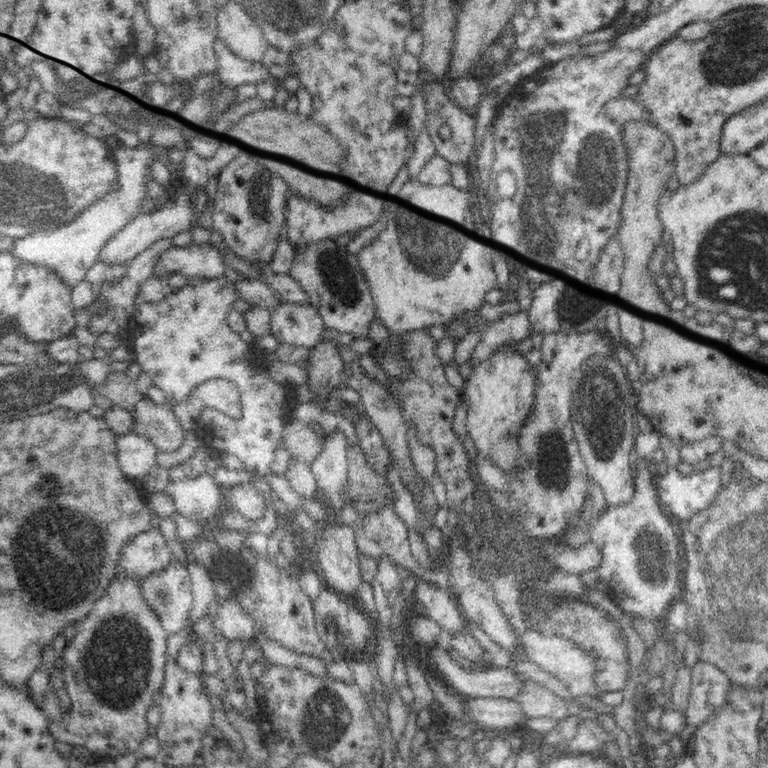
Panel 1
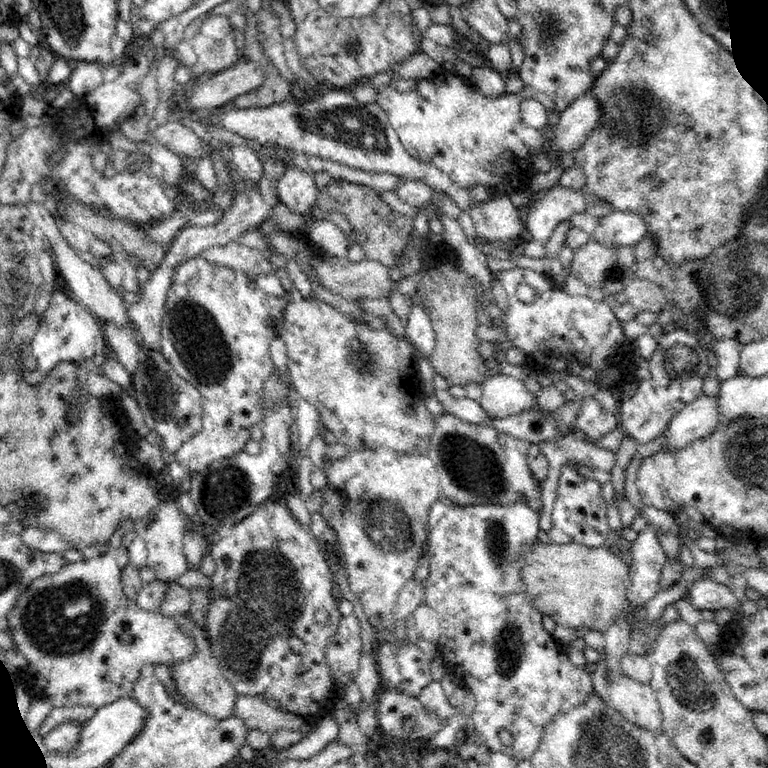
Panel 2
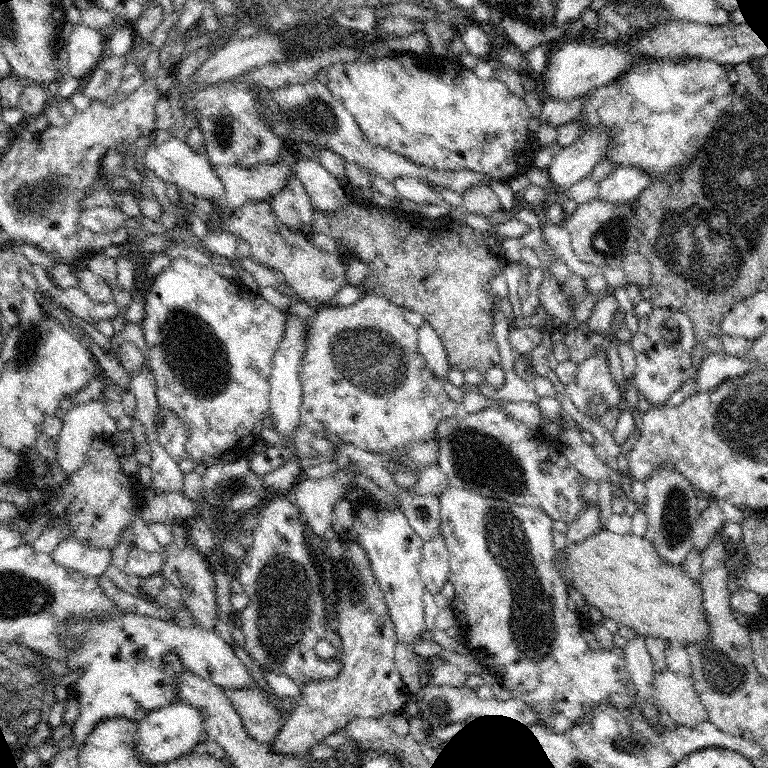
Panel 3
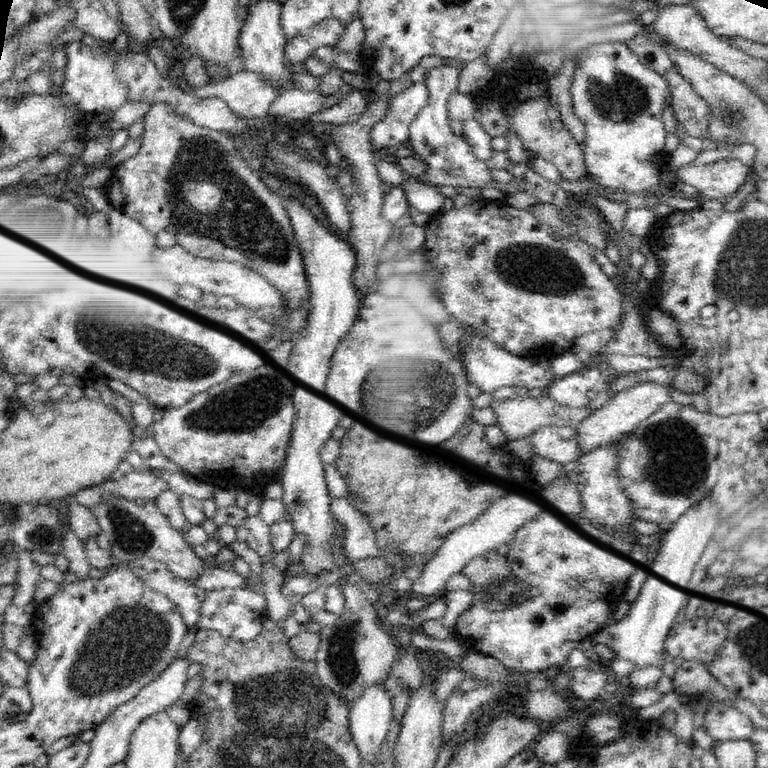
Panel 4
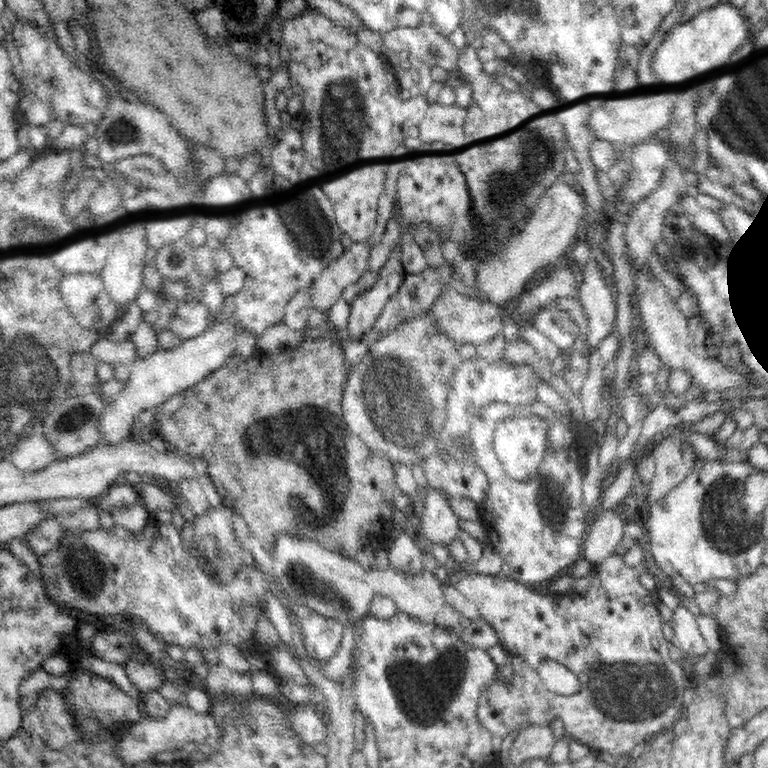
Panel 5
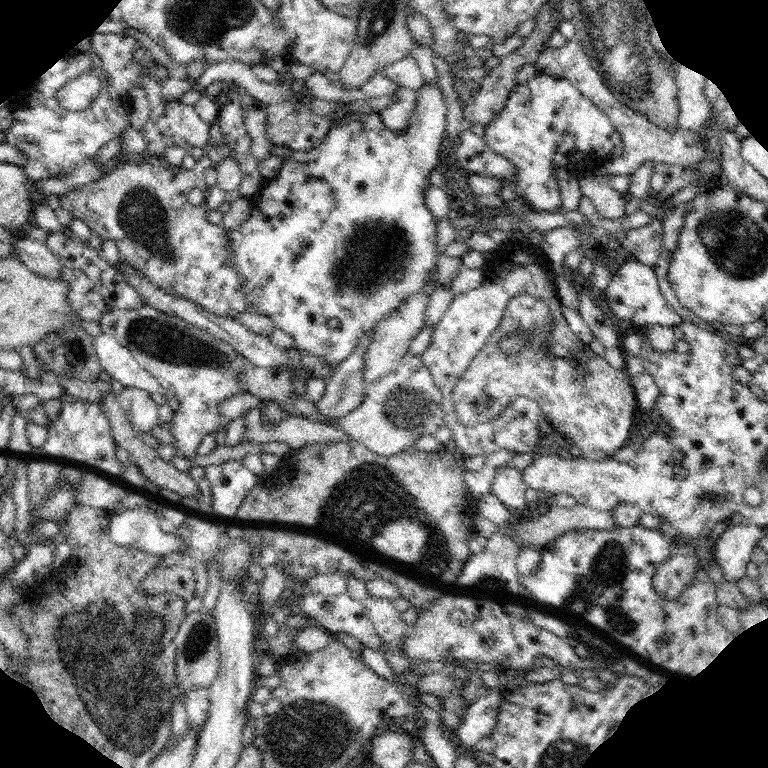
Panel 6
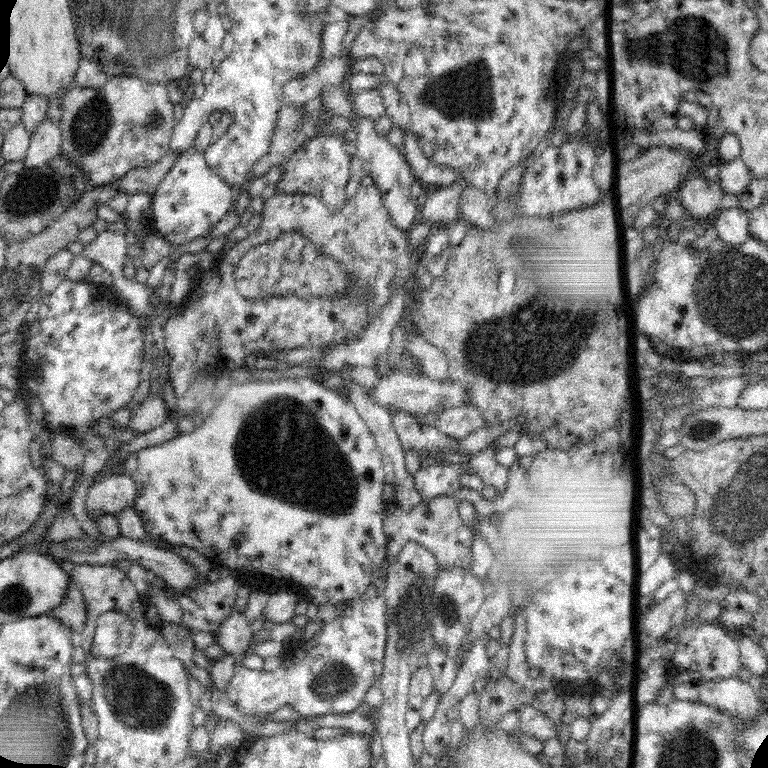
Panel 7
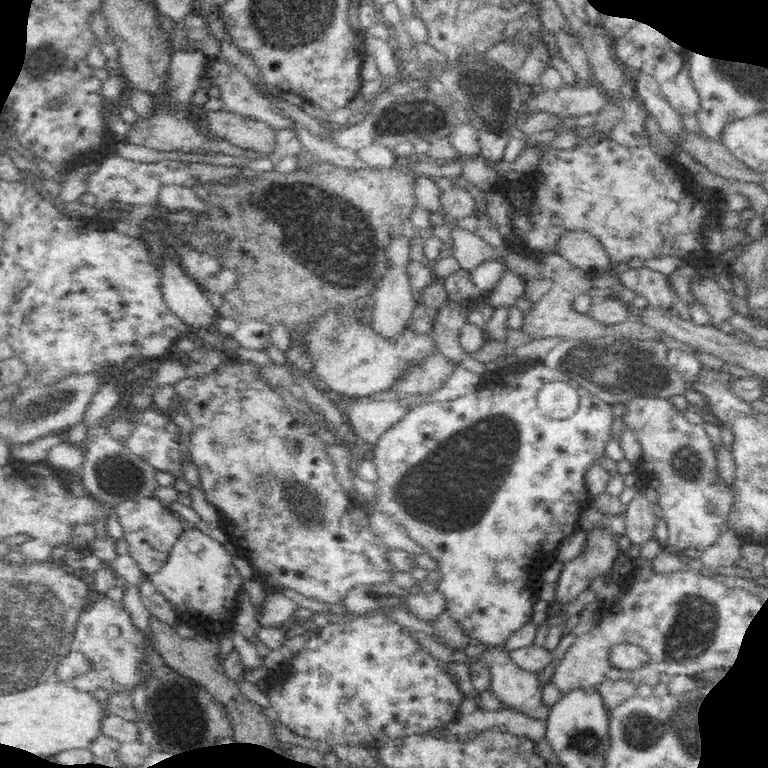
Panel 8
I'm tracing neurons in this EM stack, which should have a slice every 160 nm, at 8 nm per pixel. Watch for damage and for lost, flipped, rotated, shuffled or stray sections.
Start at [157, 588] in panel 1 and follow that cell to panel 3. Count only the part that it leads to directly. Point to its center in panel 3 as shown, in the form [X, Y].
[430, 109]

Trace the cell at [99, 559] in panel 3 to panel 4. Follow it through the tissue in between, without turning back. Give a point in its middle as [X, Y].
[450, 161]

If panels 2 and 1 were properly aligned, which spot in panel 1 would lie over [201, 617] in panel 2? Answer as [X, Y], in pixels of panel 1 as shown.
[618, 226]

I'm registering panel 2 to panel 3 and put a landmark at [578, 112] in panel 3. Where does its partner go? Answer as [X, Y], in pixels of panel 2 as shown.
[604, 137]

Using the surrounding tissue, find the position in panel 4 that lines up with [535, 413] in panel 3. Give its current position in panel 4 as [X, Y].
[267, 469]

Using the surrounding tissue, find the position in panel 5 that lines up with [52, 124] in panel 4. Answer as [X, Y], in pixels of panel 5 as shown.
[526, 6]

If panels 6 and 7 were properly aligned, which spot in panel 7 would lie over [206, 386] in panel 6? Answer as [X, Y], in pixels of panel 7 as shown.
[461, 543]

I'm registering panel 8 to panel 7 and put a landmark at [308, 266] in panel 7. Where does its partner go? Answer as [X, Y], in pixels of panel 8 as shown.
[266, 467]

